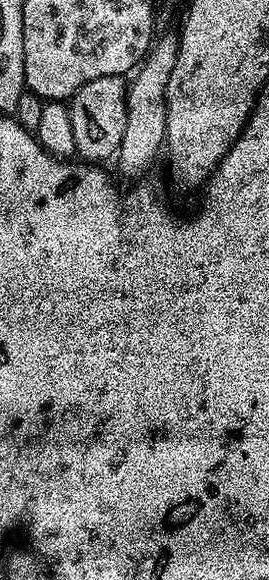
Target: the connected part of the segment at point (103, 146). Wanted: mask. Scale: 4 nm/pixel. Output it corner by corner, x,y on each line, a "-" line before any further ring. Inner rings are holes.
107,76
94,78
70,98
70,109
73,120
73,140
76,151
85,161
111,161
120,149
122,134
126,131
126,98
129,81
124,76

